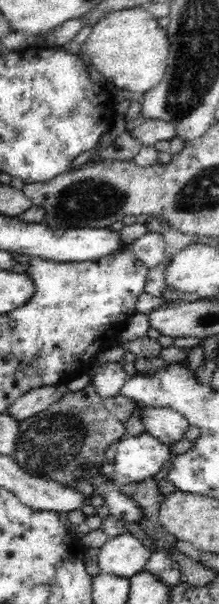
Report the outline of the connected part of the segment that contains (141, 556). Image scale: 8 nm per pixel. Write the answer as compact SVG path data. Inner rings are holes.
M131 533L108 537L99 548L98 566L101 573L131 578L143 571L151 556L151 549Z

